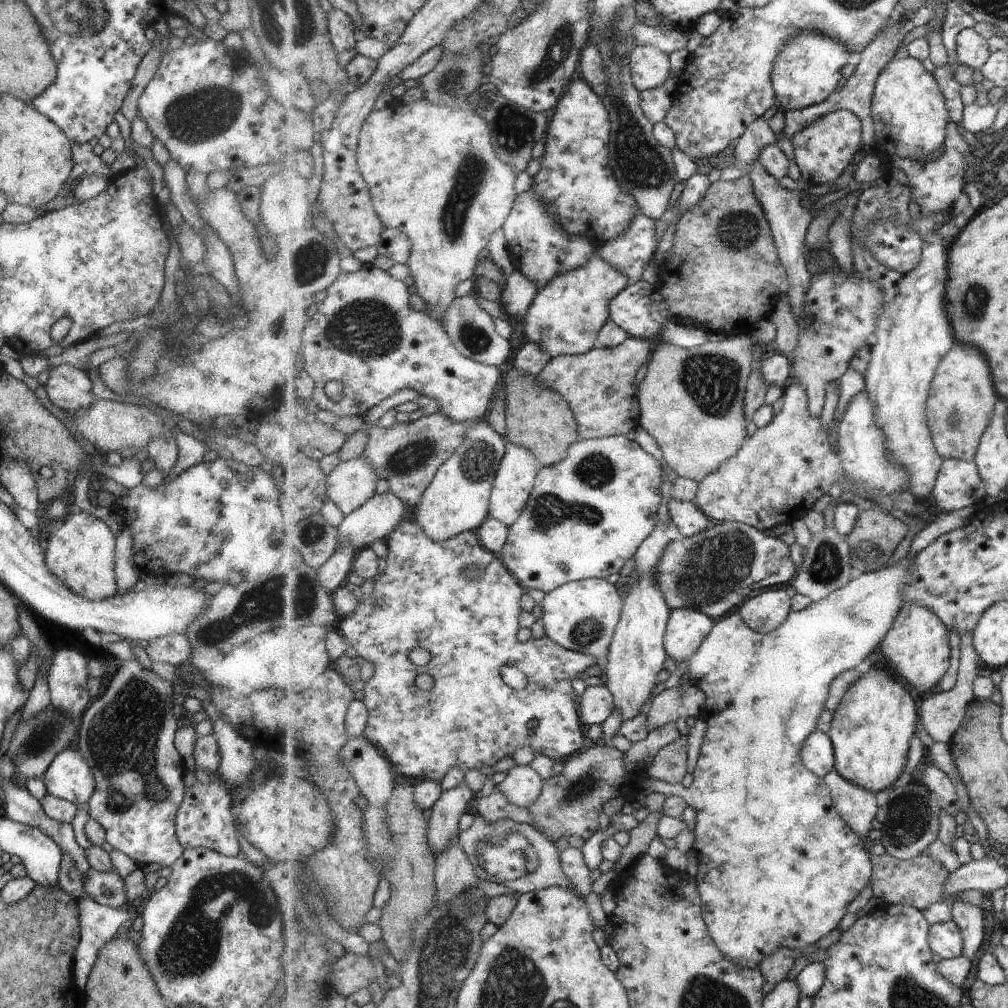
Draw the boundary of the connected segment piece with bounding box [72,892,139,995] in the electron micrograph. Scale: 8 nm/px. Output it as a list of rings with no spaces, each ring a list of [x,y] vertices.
[[[83,892],[81,898],[76,901],[77,910],[79,913],[80,939],[74,950],[74,959],[72,962],[72,974],[74,975],[74,984],[77,988],[78,995],[82,995],[84,986],[87,980],[87,975],[91,972],[91,967],[94,965],[99,948],[107,942],[113,935],[118,932],[118,928],[126,923],[127,920],[132,920],[138,916],[134,910],[125,912],[124,909],[112,909],[98,905],[91,900],[88,893]]]

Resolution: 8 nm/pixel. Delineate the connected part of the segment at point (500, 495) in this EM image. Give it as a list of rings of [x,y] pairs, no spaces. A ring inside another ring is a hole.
[[[507,441],[506,451],[507,454],[500,464],[490,496],[490,516],[501,520],[510,527],[515,524],[529,503],[541,466],[538,464],[538,458],[529,449],[522,446]]]

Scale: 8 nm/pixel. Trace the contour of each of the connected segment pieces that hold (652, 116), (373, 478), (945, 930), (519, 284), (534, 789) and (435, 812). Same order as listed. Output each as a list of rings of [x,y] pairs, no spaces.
[[[671,72],[665,83],[651,90],[640,91],[641,108],[651,122],[660,123],[666,119],[673,106],[678,76]]]
[[[363,457],[343,461],[328,476],[328,498],[349,516],[376,495],[377,481],[377,469]]]
[[[951,920],[930,926],[930,947],[941,959],[954,959],[964,954],[964,940],[959,925]]]
[[[516,268],[516,271],[506,280],[501,303],[508,315],[525,318],[537,295],[537,283]]]
[[[516,765],[506,773],[506,779],[499,783],[498,789],[517,806],[531,806],[542,795],[544,780],[542,776],[530,765]]]
[[[463,781],[454,789],[444,790],[438,802],[431,806],[427,840],[436,858],[437,854],[458,842],[459,820],[465,814],[473,793],[473,789]]]

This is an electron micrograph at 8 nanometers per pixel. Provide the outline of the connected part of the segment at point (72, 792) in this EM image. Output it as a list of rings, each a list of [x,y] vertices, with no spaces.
[[[72,746],[60,750],[42,772],[47,794],[79,806],[91,796],[94,776],[83,755]]]

